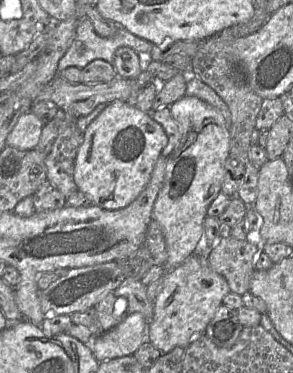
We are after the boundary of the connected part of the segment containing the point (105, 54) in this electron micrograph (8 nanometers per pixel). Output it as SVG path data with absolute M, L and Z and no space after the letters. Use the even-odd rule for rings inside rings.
M89 19L80 21L75 38L67 52L58 62L58 72L68 67L84 68L95 59L106 60L112 64L115 52L120 47L129 47L138 53L148 53L153 44L120 28L112 37L101 37Z

